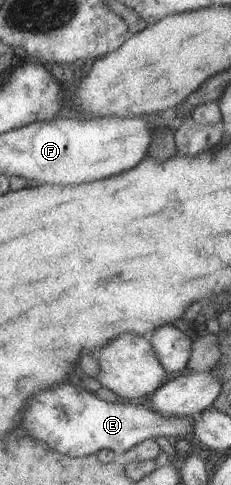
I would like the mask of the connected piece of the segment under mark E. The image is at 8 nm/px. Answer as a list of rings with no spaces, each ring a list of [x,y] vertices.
[[[71,382],[49,388],[47,392],[39,392],[27,404],[27,412],[23,416],[23,428],[35,440],[43,440],[49,447],[55,448],[67,456],[87,456],[97,454],[103,449],[111,450],[119,456],[129,448],[142,443],[145,439],[166,436],[170,439],[182,439],[191,433],[195,416],[161,416],[155,409],[146,404],[136,402],[107,402],[101,400],[95,391]]]

